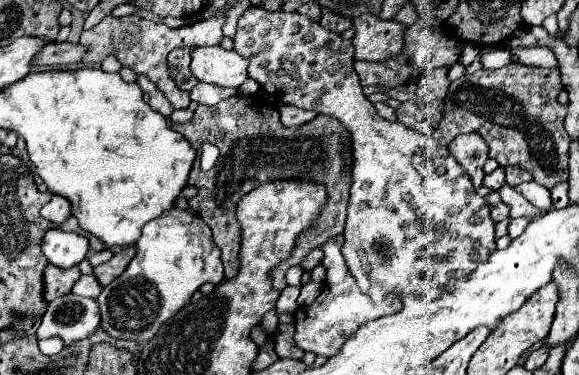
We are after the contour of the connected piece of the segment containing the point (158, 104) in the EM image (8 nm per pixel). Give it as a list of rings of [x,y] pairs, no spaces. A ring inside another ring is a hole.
[[[137,75],[137,81],[135,81],[135,83],[141,87],[145,103],[149,103],[149,105],[151,105],[155,111],[159,111],[163,117],[169,117],[169,115],[171,115],[173,107],[169,105],[169,101],[165,101],[165,95],[163,95],[147,77]]]

